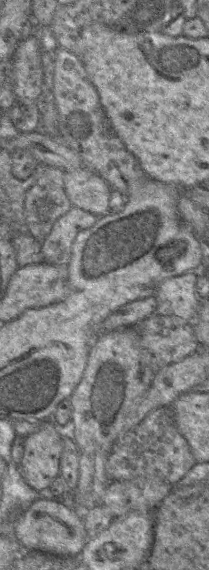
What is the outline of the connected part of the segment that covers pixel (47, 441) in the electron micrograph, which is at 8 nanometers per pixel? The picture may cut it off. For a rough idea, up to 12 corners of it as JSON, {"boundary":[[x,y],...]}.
{"boundary":[[52,420],[24,438],[20,469],[37,492],[60,475],[62,431]]}

